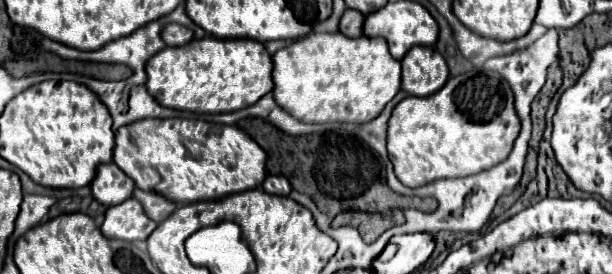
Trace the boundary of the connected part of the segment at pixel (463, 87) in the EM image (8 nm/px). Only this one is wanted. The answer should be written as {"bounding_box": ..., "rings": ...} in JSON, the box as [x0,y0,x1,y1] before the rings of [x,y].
{"bounding_box":[388,70,520,186],"rings":[[[472,70],[460,76],[452,76],[442,90],[432,96],[416,98],[408,96],[396,104],[388,124],[388,154],[394,164],[394,172],[404,186],[424,186],[440,178],[460,178],[478,174],[482,170],[500,164],[512,150],[514,140],[520,134],[520,118],[514,106],[514,94],[510,84],[496,72]]]}

